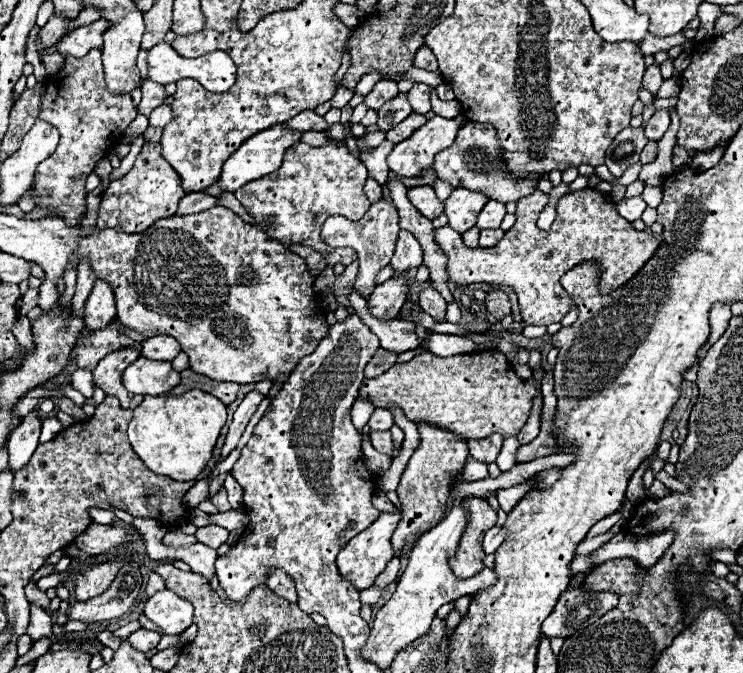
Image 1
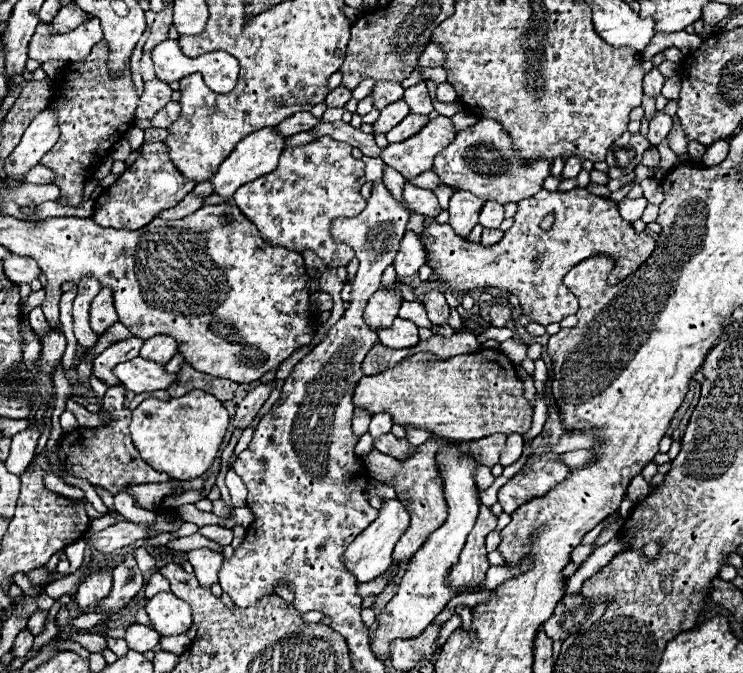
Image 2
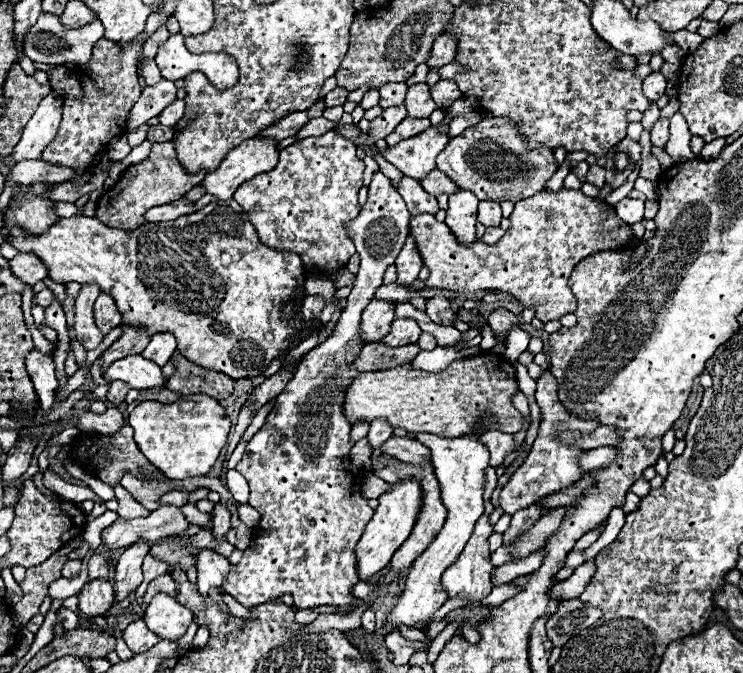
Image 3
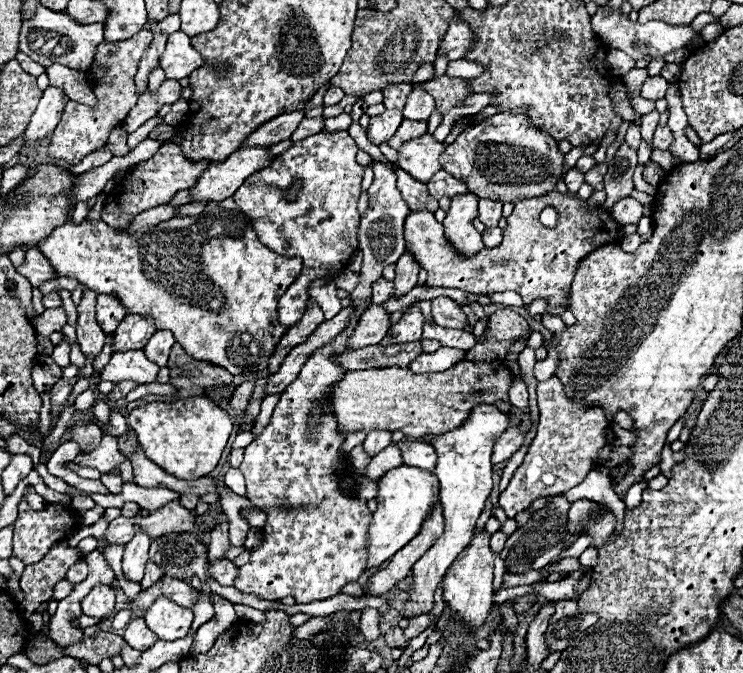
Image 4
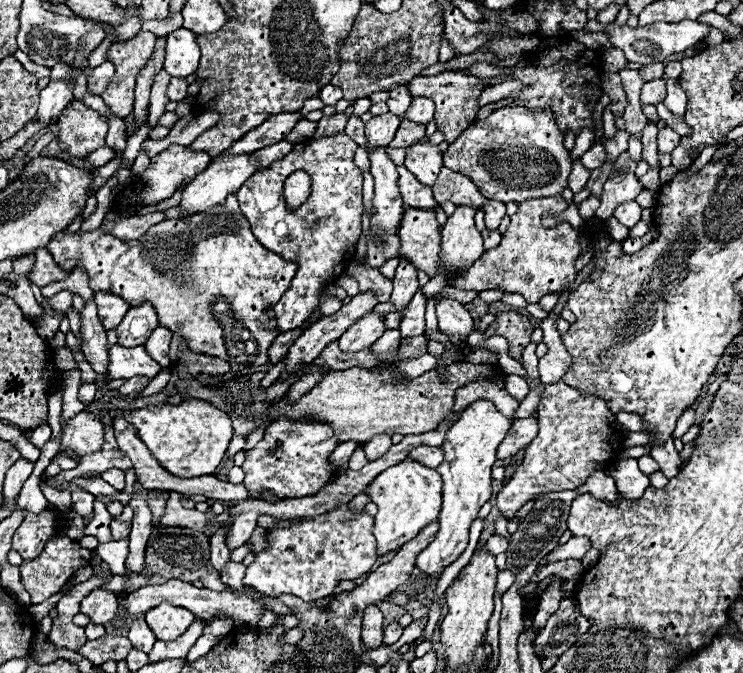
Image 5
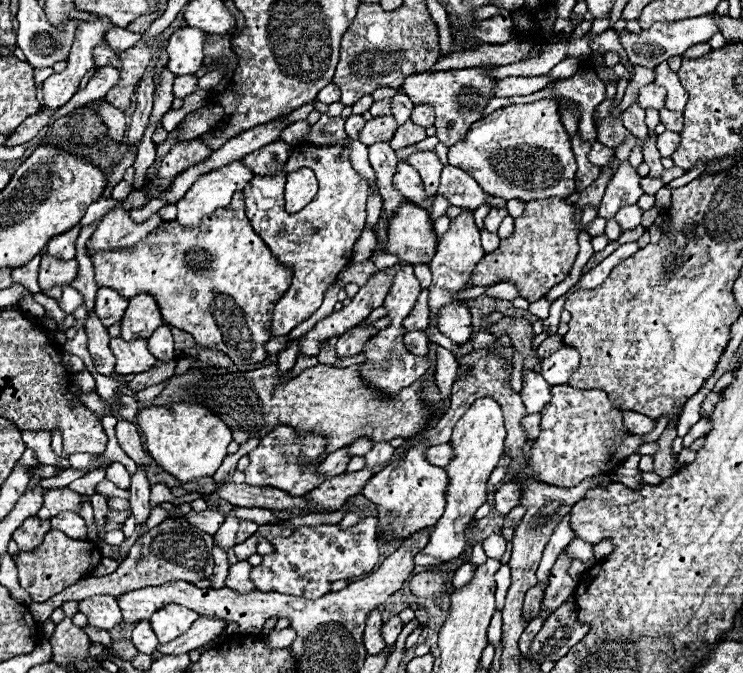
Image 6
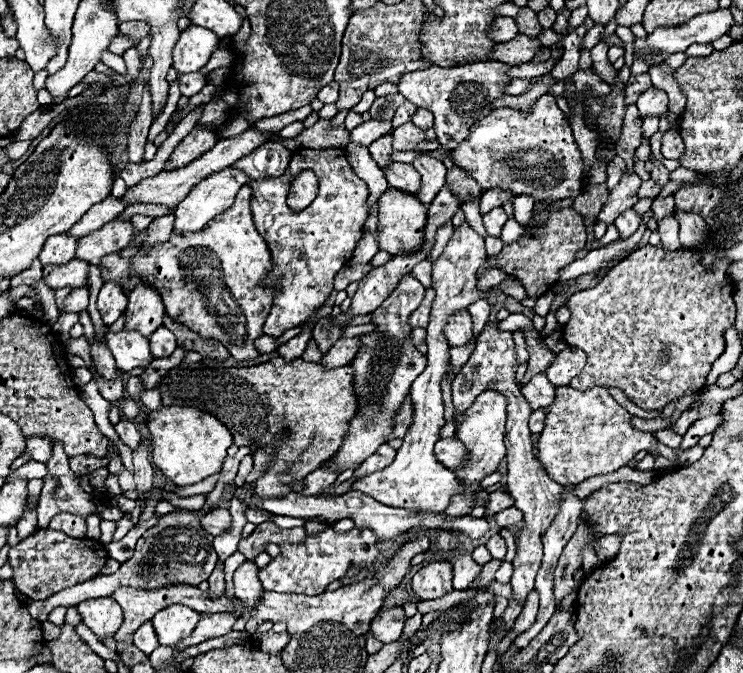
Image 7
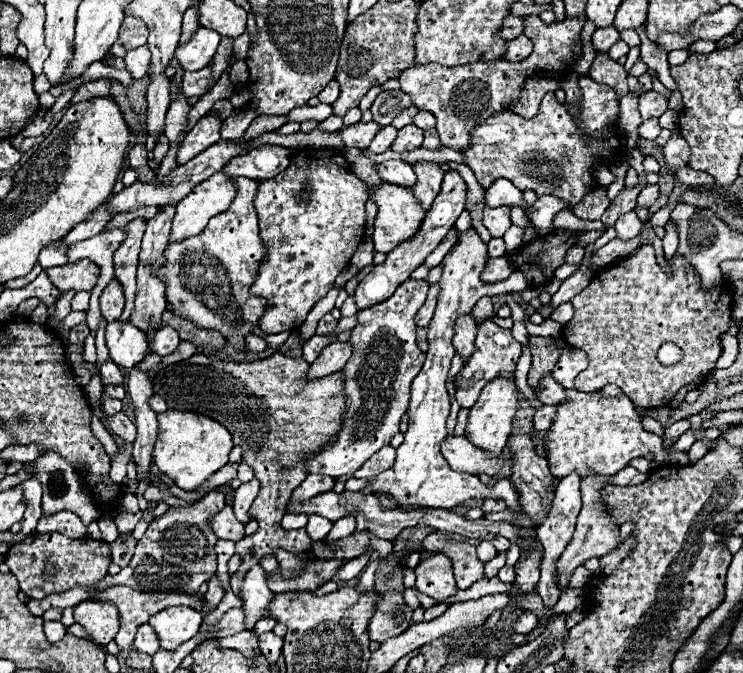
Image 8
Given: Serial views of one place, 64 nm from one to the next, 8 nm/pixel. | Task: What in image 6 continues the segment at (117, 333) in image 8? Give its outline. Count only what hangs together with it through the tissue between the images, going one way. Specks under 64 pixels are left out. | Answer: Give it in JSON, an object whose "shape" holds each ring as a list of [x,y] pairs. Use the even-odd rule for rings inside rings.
{"shape":[[[110,338],[110,350],[116,356],[116,372],[118,374],[138,374],[150,370],[156,364],[156,358],[148,352],[146,340],[136,338],[132,342],[118,338]]]}

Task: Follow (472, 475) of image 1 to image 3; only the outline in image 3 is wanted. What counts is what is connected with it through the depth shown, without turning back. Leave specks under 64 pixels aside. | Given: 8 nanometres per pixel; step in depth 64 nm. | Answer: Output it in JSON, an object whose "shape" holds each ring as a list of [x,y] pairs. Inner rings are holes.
{"shape":[[[488,467],[486,473],[486,484],[484,486],[484,500],[488,501],[496,488],[498,476],[494,467]]]}

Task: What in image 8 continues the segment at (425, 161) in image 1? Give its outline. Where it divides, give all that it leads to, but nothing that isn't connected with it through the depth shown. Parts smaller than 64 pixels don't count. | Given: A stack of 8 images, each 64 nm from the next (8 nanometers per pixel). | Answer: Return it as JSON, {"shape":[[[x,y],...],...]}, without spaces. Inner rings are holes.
{"shape":[[[416,162],[414,172],[418,176],[416,184],[412,186],[412,192],[420,206],[424,210],[430,210],[436,194],[440,192],[440,182],[444,178],[444,172],[434,162]]]}

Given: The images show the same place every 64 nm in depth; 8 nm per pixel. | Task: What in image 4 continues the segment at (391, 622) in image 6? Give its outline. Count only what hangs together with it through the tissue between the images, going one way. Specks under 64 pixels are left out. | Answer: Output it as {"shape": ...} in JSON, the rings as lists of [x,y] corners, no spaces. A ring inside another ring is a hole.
{"shape":[[[398,626],[390,628],[390,630],[384,634],[384,640],[386,640],[386,644],[388,644],[390,648],[405,650],[409,645],[409,641],[405,638],[403,630],[398,628]]]}

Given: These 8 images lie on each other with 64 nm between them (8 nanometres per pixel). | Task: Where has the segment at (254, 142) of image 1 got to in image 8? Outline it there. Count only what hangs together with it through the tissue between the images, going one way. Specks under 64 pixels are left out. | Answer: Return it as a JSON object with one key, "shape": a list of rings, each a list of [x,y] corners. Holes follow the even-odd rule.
{"shape":[[[220,172],[198,184],[186,198],[176,204],[170,244],[200,234],[212,216],[228,208],[228,202],[234,198],[234,194],[236,186],[232,178],[226,178]]]}

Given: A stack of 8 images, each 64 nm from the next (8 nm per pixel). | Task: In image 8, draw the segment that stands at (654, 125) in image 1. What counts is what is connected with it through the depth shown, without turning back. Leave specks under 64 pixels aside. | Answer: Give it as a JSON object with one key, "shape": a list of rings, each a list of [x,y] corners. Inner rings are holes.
{"shape":[[[676,130],[672,132],[672,138],[664,144],[664,158],[666,158],[666,164],[672,172],[678,172],[680,168],[688,166],[690,146]]]}

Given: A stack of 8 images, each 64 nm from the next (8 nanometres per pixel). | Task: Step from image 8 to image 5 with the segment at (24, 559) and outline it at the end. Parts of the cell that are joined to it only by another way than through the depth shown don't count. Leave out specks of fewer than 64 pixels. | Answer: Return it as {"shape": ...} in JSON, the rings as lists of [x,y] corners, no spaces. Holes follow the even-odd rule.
{"shape":[[[52,534],[38,558],[24,560],[20,564],[22,584],[30,592],[30,604],[40,604],[48,600],[52,594],[60,592],[62,586],[66,586],[72,580],[74,572],[82,566],[90,566],[90,562],[92,562],[92,550],[82,548],[76,540],[70,540],[66,534]]]}

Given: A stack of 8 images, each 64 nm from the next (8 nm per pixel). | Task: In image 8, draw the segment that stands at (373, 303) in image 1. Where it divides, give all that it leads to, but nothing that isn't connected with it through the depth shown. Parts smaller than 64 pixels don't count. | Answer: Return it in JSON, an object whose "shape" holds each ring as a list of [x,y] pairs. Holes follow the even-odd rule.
{"shape":[[[332,342],[310,364],[310,368],[308,368],[308,380],[316,380],[316,378],[322,378],[322,376],[340,372],[350,356],[352,356],[352,350],[350,350],[348,342]]]}

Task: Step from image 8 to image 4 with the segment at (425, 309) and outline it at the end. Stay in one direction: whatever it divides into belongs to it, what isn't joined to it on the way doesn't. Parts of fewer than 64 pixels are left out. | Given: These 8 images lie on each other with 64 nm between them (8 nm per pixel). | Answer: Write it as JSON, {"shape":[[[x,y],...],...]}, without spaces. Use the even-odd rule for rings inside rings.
{"shape":[[[416,300],[400,318],[398,324],[390,328],[390,332],[396,336],[396,342],[412,342],[422,338],[422,326],[424,326],[424,316],[420,310],[420,300]]]}

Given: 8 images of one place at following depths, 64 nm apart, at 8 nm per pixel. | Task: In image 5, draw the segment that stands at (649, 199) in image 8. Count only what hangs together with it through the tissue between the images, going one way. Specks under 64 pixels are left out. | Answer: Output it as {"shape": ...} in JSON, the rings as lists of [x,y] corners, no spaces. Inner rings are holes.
{"shape":[[[648,170],[642,178],[640,178],[640,184],[646,188],[646,190],[652,190],[652,192],[658,192],[660,190],[660,178],[658,178],[658,170]]]}

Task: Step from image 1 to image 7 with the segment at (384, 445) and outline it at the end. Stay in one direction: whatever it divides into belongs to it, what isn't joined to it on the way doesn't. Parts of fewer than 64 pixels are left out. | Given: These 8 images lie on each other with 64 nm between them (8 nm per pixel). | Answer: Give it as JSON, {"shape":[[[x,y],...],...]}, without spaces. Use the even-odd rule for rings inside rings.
{"shape":[[[442,438],[440,442],[436,442],[434,452],[436,452],[436,458],[450,470],[460,468],[468,458],[468,450],[458,438]]]}

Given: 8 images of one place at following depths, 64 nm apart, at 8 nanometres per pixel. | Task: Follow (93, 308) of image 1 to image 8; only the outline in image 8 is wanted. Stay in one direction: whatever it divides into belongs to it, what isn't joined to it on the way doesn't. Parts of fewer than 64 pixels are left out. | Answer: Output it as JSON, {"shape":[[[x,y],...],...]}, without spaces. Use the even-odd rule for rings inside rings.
{"shape":[[[112,280],[104,288],[104,292],[100,296],[100,310],[102,310],[104,318],[112,322],[112,320],[118,320],[120,318],[122,308],[124,308],[124,292],[122,292],[122,286],[120,286],[120,282]]]}

